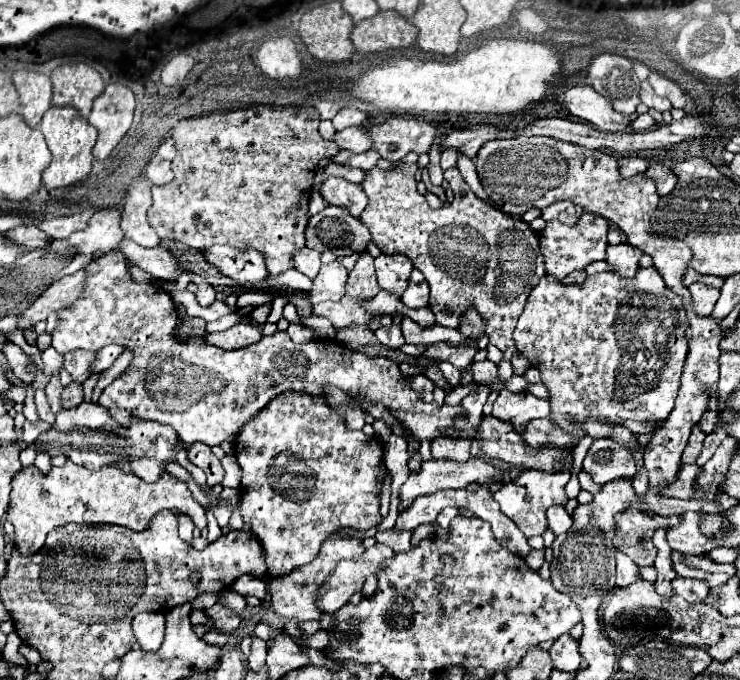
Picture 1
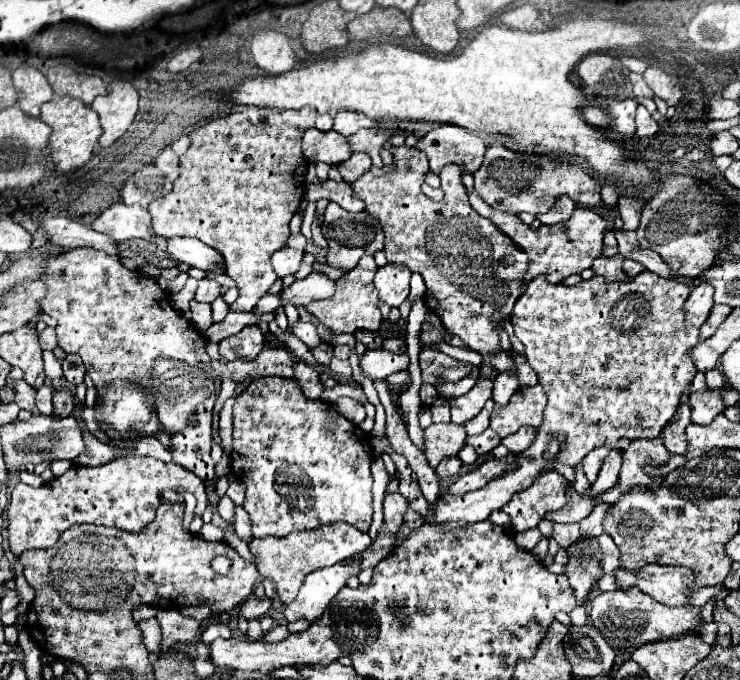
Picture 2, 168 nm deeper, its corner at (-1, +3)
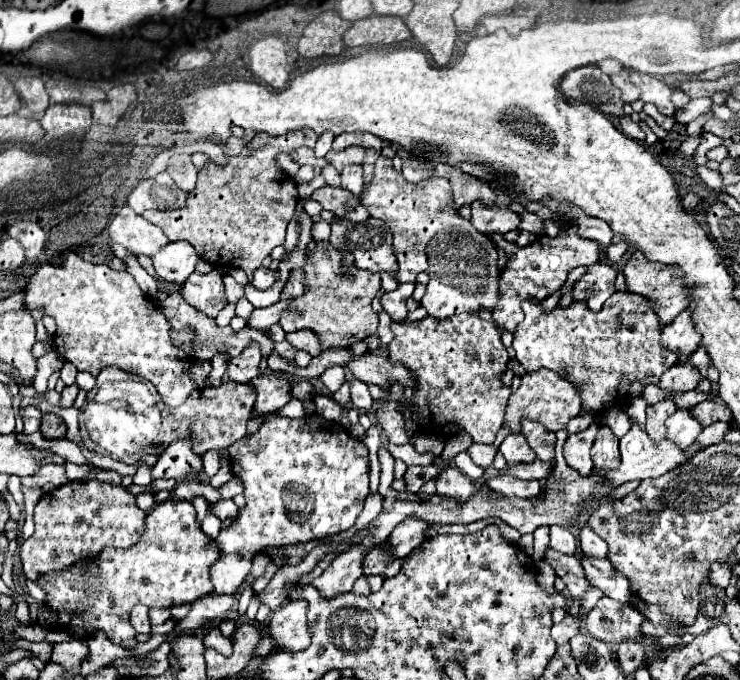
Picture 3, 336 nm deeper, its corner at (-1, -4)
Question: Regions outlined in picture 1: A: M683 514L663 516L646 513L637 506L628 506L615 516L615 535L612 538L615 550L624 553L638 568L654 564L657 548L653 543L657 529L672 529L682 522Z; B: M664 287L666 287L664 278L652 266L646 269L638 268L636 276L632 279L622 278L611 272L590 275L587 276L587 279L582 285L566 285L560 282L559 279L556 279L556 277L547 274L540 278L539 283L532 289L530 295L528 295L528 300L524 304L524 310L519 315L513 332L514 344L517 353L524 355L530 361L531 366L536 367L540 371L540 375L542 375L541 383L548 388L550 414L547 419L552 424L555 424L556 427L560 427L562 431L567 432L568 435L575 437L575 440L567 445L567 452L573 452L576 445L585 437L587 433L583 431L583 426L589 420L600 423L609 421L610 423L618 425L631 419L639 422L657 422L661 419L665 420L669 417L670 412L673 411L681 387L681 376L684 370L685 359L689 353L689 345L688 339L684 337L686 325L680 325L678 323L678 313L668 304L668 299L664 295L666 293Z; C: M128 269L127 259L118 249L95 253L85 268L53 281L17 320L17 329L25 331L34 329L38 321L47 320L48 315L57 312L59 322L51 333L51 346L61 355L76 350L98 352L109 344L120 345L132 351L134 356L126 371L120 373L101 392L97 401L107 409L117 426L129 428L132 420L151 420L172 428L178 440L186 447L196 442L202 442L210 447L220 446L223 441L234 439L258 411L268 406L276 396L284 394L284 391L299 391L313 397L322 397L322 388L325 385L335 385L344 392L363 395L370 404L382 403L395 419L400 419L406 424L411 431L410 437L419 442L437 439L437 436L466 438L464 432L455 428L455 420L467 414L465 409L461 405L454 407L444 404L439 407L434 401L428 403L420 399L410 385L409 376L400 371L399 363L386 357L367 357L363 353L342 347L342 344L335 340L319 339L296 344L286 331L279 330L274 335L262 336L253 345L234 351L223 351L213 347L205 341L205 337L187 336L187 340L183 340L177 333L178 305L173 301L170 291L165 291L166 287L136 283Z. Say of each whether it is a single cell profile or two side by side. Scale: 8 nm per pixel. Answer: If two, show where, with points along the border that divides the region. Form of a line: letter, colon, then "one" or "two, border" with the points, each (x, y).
A: one
B: one
C: two, border (85, 268), (83, 288), (75, 300), (69, 306), (56, 311)

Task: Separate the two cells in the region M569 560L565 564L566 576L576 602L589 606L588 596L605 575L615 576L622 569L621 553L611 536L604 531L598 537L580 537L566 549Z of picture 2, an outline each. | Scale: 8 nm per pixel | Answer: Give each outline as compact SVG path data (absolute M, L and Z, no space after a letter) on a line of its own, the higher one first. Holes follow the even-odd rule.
M604 531L598 537L600 548L603 551L603 559L601 566L605 575L615 576L620 569L622 569L621 553L619 548L611 536L608 536Z
M580 537L566 549L569 560L565 564L563 575L566 576L573 590L576 602L589 606L588 596L592 588L596 588L598 580L603 576L603 551L597 537Z

